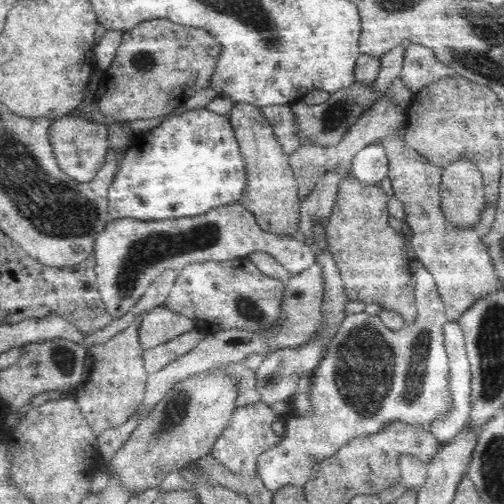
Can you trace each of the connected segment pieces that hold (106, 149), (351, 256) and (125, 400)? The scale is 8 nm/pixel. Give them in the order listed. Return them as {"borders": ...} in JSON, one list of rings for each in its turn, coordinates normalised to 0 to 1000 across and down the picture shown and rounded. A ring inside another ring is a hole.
{"borders":[[[[143,224],[113,236],[99,248],[99,280],[119,335],[155,363],[177,363],[220,310],[214,248],[179,242]]],[[[696,347],[681,355],[649,437],[649,494],[675,534],[690,595],[750,601],[756,611],[786,617],[813,643],[827,625],[823,544],[829,516],[810,464],[790,462],[770,446],[770,397],[756,367],[722,365]]],[[[270,625],[254,649],[212,679],[173,690],[169,746],[151,768],[147,790],[190,867],[212,849],[242,845],[284,796],[294,742],[284,720],[286,692],[274,669],[282,627]]]]}

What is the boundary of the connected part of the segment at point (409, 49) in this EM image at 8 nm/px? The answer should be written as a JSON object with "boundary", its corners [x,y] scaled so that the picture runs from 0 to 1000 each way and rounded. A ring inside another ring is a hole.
{"boundary":[[[825,85],[806,93],[794,159],[823,185],[871,155],[905,149],[897,133],[865,117],[857,97]]]}

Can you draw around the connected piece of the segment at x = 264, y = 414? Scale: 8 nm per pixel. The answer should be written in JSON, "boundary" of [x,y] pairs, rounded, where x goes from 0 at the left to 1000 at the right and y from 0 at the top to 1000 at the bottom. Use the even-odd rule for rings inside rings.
{"boundary":[[[520,798],[468,808],[452,845],[444,847],[440,861],[431,869],[419,903],[464,940],[512,944],[510,917],[516,901],[548,885],[562,869],[562,863],[552,865],[540,851],[540,837],[550,831],[552,823],[540,815],[536,804]]]}

